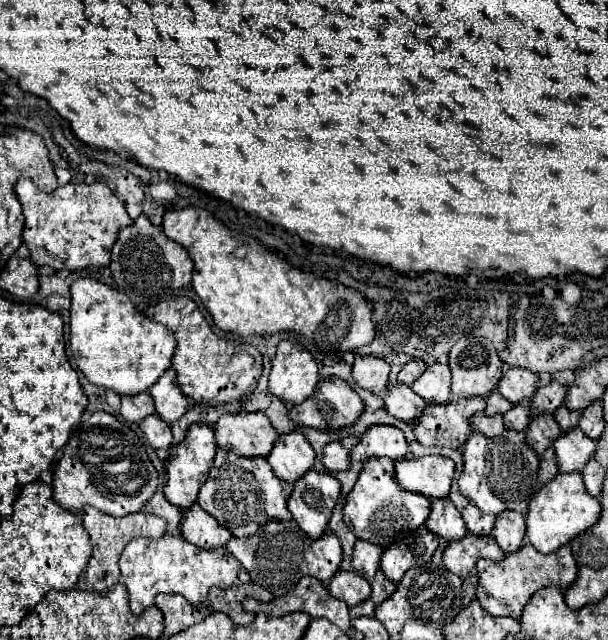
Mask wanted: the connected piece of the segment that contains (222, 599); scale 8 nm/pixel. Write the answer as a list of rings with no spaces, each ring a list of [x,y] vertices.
[[[241,584],[241,586],[231,586],[231,588],[213,588],[209,590],[209,606],[215,610],[215,612],[225,612],[235,624],[249,624],[255,614],[253,612],[245,612],[241,602],[245,600],[247,596],[247,588],[257,588],[255,584]]]

